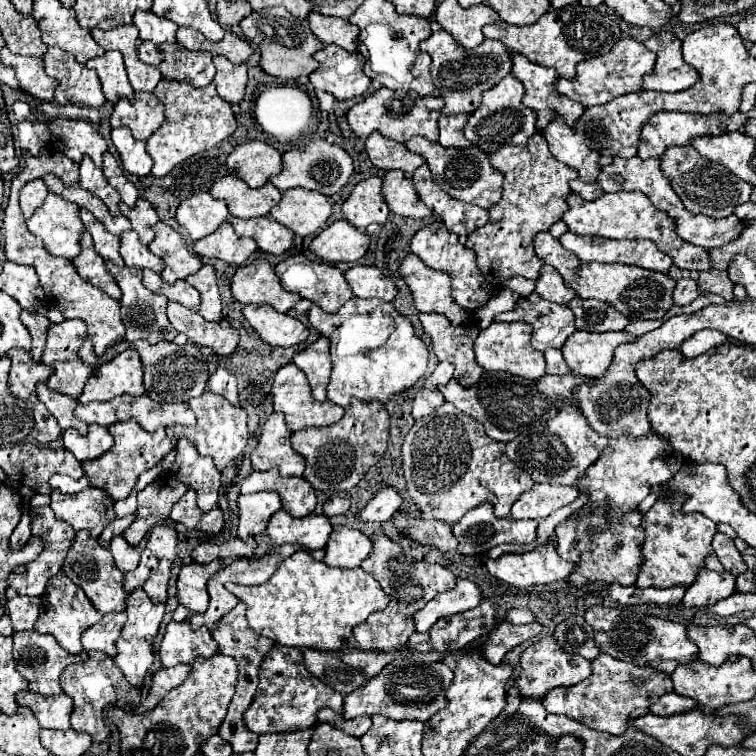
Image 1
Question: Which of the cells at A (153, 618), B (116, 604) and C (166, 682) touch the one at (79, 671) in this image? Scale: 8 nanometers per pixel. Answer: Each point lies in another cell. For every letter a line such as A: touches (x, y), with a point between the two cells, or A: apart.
A: apart
B: apart
C: touches (136, 706)

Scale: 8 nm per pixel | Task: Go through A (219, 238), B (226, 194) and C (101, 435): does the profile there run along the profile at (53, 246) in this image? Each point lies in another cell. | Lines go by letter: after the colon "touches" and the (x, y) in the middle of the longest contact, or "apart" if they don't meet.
A: apart
B: apart
C: apart

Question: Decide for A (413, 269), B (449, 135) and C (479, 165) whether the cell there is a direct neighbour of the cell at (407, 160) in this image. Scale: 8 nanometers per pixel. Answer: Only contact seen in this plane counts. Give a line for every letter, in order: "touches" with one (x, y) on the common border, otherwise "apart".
A: apart
B: apart
C: touches (414, 152)

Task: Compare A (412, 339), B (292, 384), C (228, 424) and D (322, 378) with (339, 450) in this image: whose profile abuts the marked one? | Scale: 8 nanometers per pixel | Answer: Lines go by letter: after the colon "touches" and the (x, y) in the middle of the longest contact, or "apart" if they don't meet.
A: touches (364, 401)
B: touches (322, 426)
C: apart
D: apart

